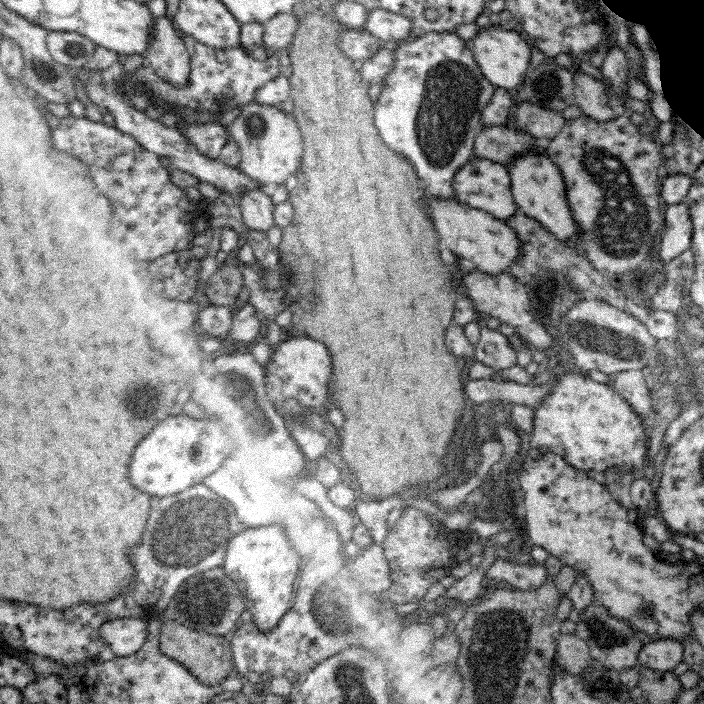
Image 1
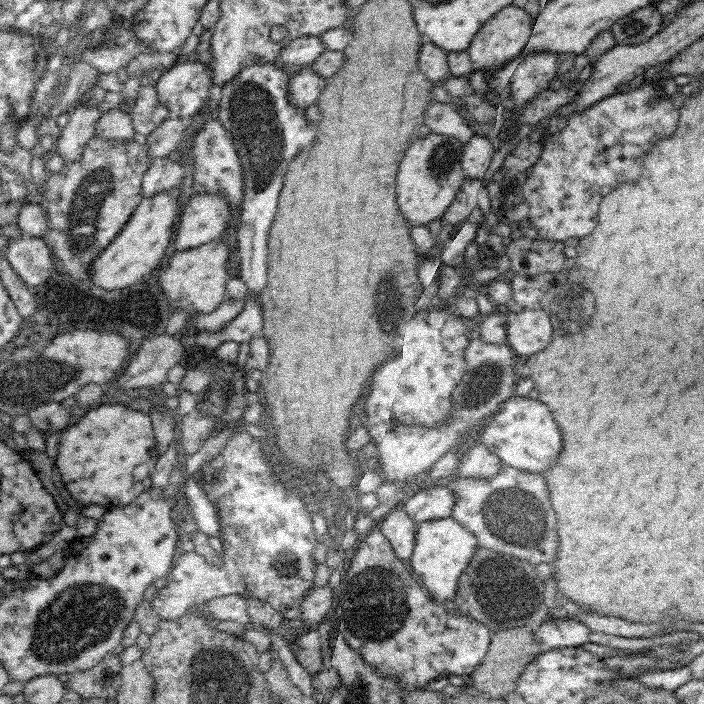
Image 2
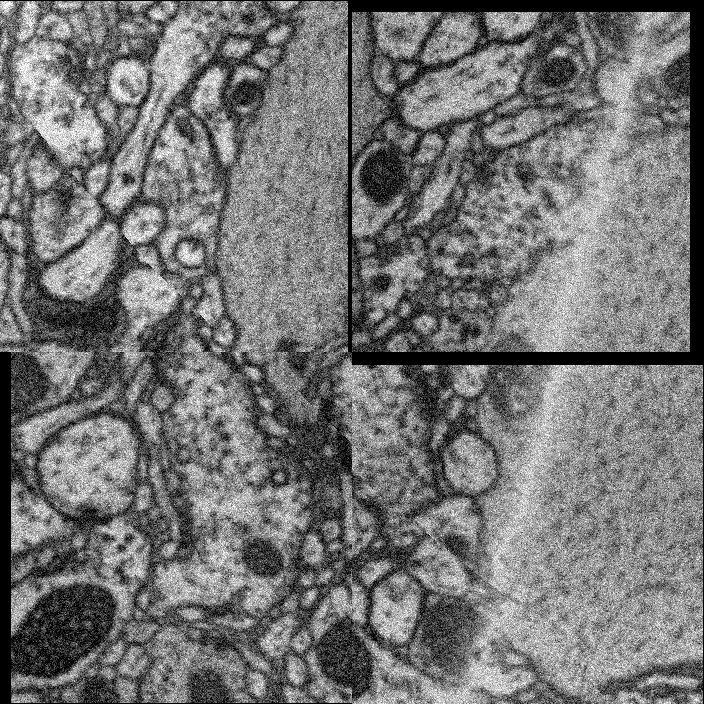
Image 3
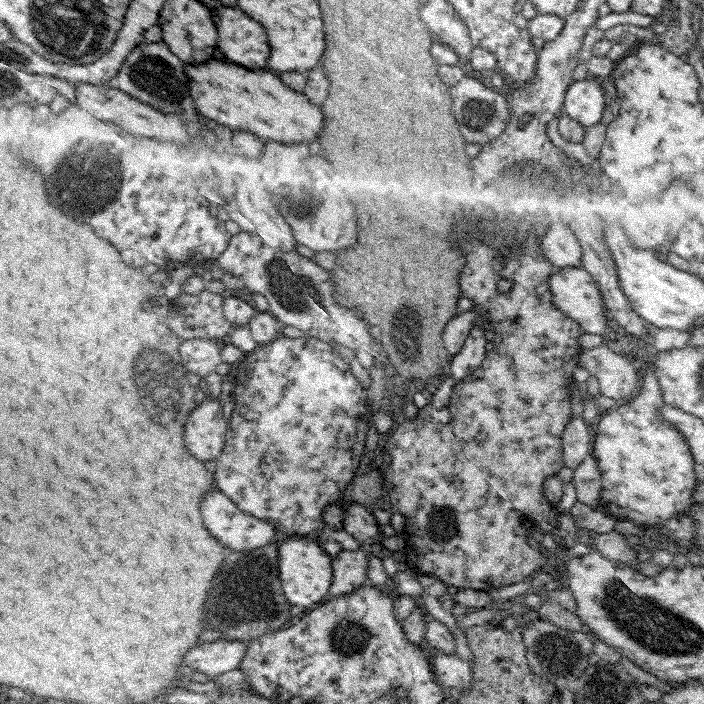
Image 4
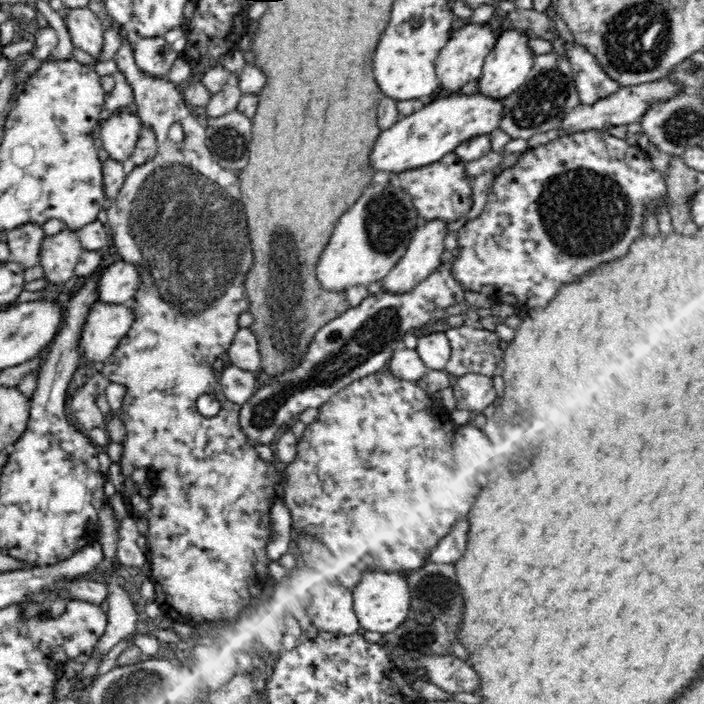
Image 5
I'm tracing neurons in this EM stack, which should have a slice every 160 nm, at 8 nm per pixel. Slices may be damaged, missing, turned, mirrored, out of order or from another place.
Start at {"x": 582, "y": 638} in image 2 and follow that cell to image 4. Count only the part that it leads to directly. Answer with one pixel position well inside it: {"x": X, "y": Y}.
{"x": 215, "y": 658}

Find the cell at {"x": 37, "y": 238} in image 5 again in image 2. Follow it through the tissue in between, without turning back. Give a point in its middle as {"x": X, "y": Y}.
{"x": 72, "y": 140}

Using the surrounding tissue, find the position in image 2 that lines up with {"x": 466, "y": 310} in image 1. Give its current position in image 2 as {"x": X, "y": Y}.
{"x": 240, "y": 328}

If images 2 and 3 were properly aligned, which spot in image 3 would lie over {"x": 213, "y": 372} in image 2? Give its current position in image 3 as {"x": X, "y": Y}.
{"x": 202, "y": 375}

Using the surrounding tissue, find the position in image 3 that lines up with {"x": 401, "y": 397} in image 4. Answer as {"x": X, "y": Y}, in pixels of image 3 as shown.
{"x": 301, "y": 421}

